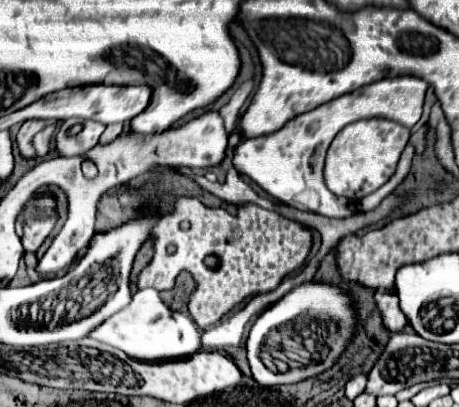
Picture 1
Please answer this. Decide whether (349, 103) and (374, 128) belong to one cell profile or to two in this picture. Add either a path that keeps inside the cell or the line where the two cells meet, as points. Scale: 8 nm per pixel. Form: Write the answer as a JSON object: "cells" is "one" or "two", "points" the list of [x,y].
{"cells":"two","points":[[332,142],[340,130],[358,120],[383,118],[394,120],[394,122],[399,122],[402,126],[406,126],[406,128],[411,128]]}

